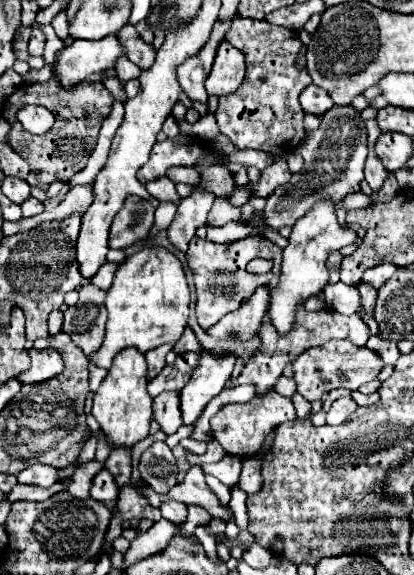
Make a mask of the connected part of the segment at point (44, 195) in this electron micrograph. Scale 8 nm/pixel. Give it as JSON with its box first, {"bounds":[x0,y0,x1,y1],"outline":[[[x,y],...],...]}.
{"bounds":[34,181,64,200],"outline":[[[55,181],[46,192],[42,192],[40,188],[34,188],[34,198],[38,198],[38,200],[49,200],[59,194],[63,185],[64,182]]]}

